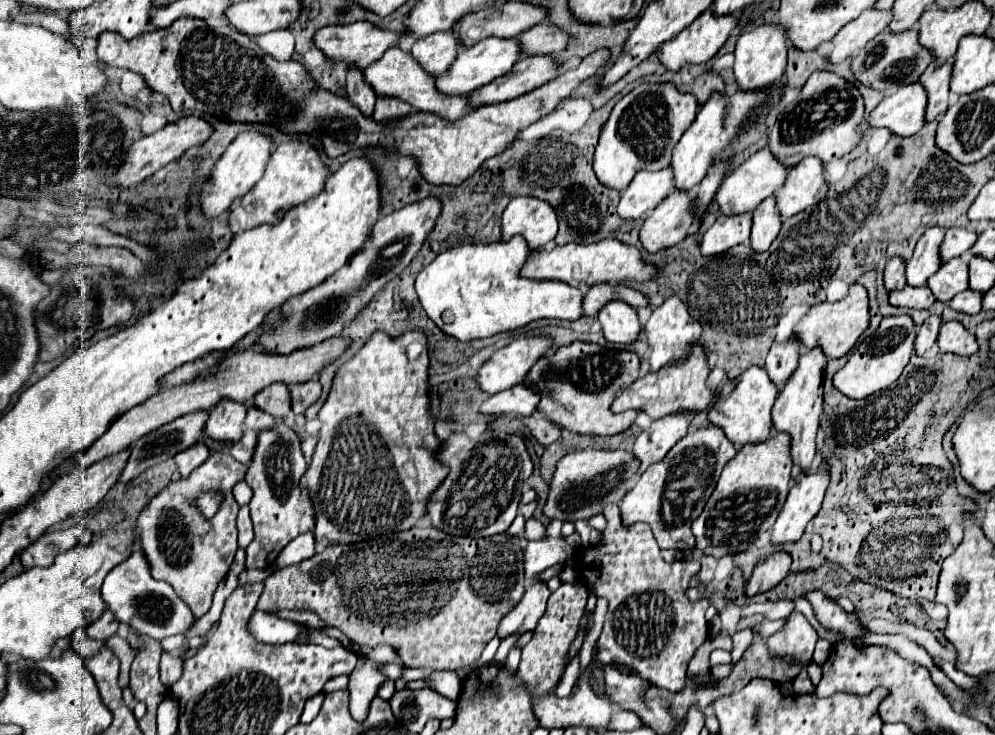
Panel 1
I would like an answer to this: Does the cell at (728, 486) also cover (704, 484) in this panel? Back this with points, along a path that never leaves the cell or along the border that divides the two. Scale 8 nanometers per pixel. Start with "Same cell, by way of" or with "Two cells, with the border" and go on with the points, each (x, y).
Two cells, with the border (695, 548), (695, 536), (692, 532), (693, 521), (703, 512), (709, 497), (711, 497), (717, 486), (725, 465), (737, 455), (738, 450)

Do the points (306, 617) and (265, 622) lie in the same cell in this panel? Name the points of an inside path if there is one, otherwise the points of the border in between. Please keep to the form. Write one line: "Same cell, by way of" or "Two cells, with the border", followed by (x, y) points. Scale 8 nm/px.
Two cells, with the border (277, 614), (281, 619), (296, 621), (297, 623), (301, 622), (302, 624), (304, 624), (305, 627)

